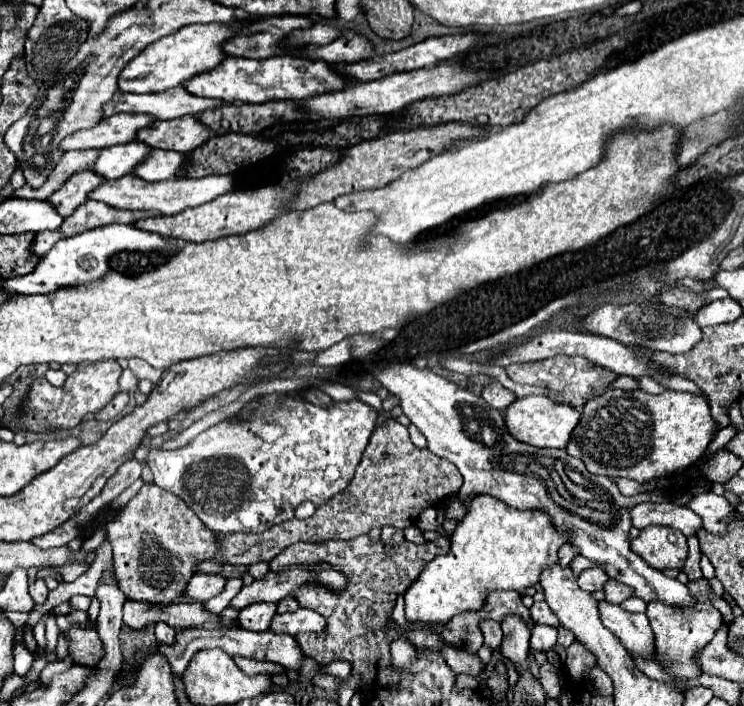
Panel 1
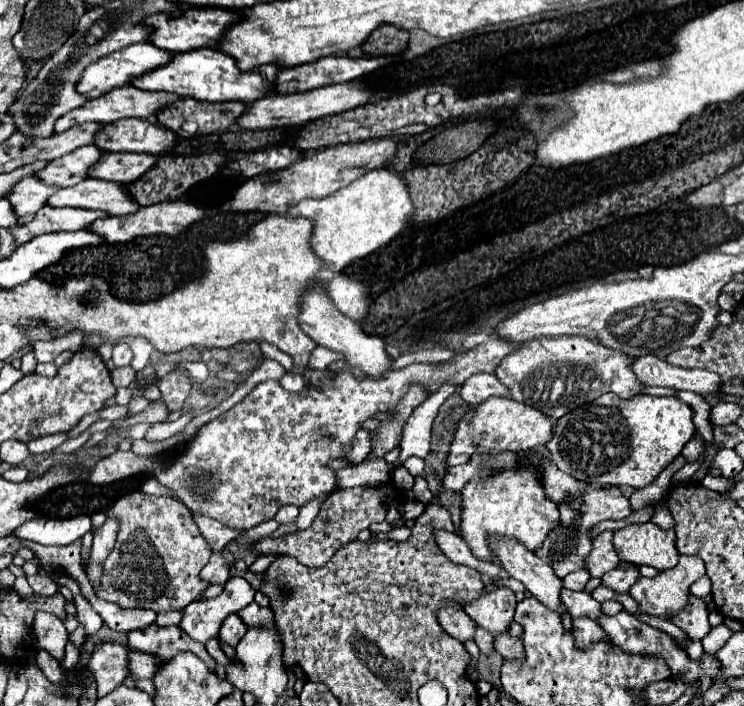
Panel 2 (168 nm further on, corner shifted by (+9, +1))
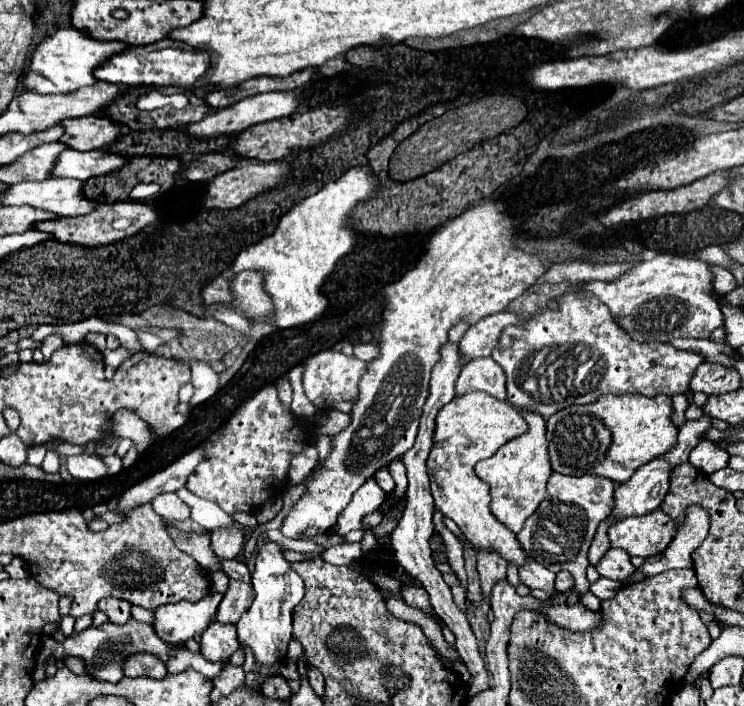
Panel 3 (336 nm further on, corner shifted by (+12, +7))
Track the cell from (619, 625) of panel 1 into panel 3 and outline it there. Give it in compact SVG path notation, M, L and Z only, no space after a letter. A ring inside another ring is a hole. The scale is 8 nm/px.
M530 557L526 563L520 567L520 581L532 589L544 589L544 591L554 591L554 573L548 571L544 565L532 561Z

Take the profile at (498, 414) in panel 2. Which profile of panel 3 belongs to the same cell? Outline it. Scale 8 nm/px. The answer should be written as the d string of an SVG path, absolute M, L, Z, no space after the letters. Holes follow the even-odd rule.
M486 393L456 395L436 415L434 445L426 461L436 509L460 527L474 549L492 549L506 561L514 561L518 567L526 563L526 553L520 547L516 535L490 513L488 485L476 477L474 465L480 459L492 457L498 447L522 433L526 433L526 421L508 401L498 401Z

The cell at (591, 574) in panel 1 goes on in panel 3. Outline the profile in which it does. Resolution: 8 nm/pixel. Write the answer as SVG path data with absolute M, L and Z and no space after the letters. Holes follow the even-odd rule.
M568 571L556 573L556 591L558 591L558 593L568 591L568 589L572 589L572 587L574 587L574 579L572 579L572 575L570 575Z

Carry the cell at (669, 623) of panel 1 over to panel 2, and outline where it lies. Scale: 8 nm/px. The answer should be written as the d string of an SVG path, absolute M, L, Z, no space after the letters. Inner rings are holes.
M681 555L679 557L679 563L673 567L673 569L667 569L667 571L661 571L657 577L653 579L645 579L645 577L639 577L635 581L635 585L631 585L629 589L629 595L637 601L639 605L639 613L643 615L649 615L649 617L659 617L659 619L665 619L665 621L671 621L675 617L675 613L683 611L687 605L689 605L689 599L691 599L691 585L701 579L705 575L705 565L699 557L695 555Z

